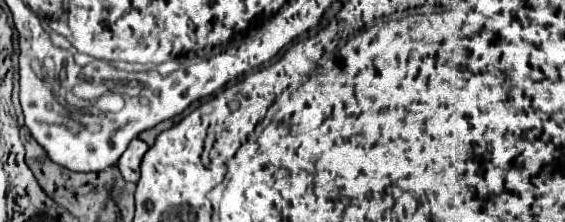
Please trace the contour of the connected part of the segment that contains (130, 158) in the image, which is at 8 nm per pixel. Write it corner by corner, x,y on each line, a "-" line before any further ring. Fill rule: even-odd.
134,139
128,145
126,153
120,157
118,167
120,167
122,177
126,181
134,181
134,183
138,181
138,177
140,177
140,163
142,163
142,157
146,155
146,151
148,151
148,145
142,139

